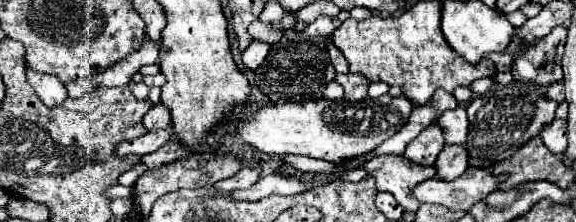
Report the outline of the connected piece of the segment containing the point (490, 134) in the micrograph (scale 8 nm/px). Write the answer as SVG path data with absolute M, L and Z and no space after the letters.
M512 81L510 85L494 85L488 93L472 99L466 109L470 117L470 135L466 141L470 165L490 169L494 163L512 157L524 143L554 121L556 107L558 103L546 97L546 87L518 81Z

